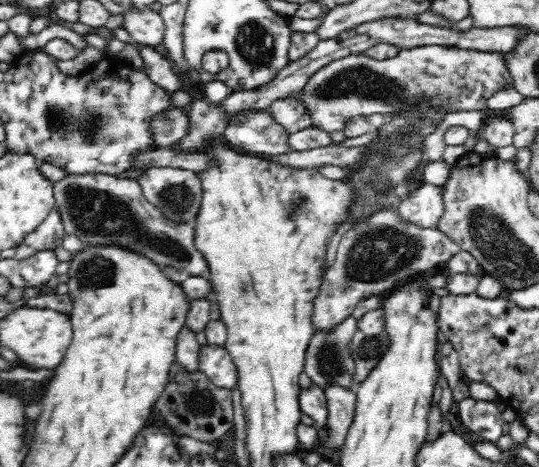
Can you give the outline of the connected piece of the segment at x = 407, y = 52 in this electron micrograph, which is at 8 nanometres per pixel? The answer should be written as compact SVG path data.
M416 46L410 49L401 49L394 58L376 60L364 53L350 54L338 60L332 60L322 66L308 81L307 84L292 97L296 97L306 107L310 115L311 126L330 135L330 141L338 144L345 135L347 122L356 117L368 117L370 114L383 114L386 118L401 113L404 109L426 107L430 111L464 112L464 110L487 110L487 100L492 94L503 90L507 85L513 85L510 74L507 73L506 63L502 53L493 53L480 50L464 49L458 46Z

